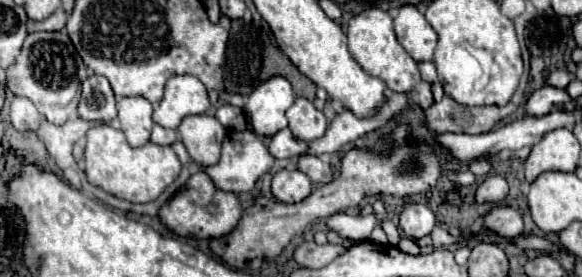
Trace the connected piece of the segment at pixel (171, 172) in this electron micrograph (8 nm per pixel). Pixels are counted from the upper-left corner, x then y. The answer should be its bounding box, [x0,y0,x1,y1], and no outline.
[85,123,181,203]

